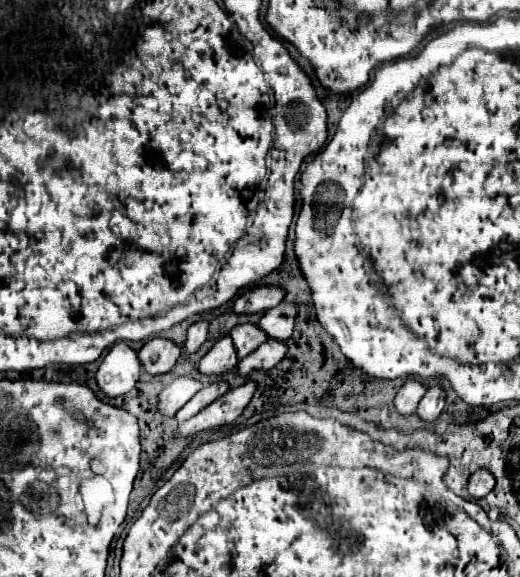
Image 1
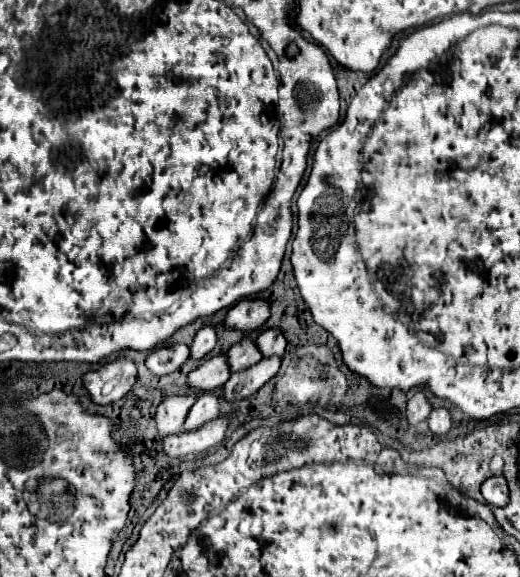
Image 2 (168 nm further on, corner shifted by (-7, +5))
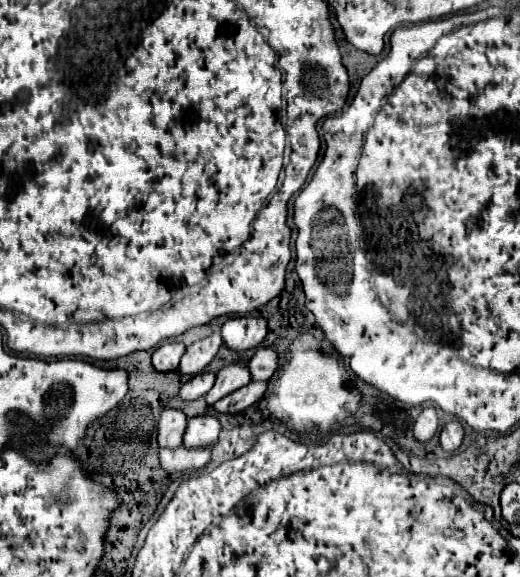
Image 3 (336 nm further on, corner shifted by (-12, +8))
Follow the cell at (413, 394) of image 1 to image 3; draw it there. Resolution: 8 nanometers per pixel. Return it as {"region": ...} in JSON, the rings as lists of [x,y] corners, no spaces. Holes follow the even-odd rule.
{"region":[[[424,407],[418,413],[418,419],[414,423],[414,437],[418,441],[428,441],[438,431],[438,417],[434,407]]]}

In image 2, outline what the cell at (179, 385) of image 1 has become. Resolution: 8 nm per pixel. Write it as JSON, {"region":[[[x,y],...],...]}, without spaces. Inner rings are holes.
{"region":[[[191,396],[163,398],[163,402],[159,404],[157,414],[155,414],[159,438],[167,438],[167,436],[183,432],[183,422],[185,422],[185,416],[187,416],[189,408],[193,406],[193,402],[195,402],[195,398],[191,398]]]}

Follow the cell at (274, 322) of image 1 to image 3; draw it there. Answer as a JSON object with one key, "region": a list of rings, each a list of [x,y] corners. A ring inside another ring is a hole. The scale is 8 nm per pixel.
{"region":[[[272,345],[260,347],[250,359],[250,373],[256,381],[268,381],[272,373],[278,369],[278,353]]]}

